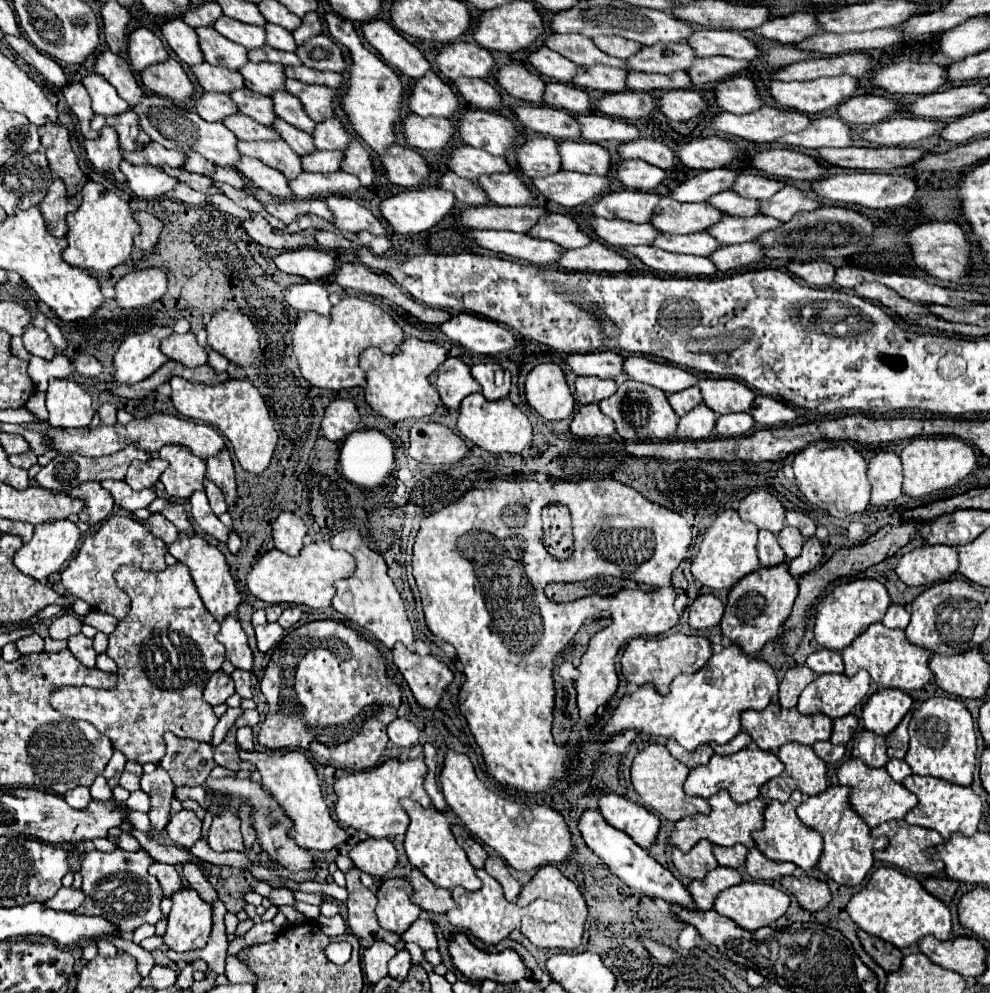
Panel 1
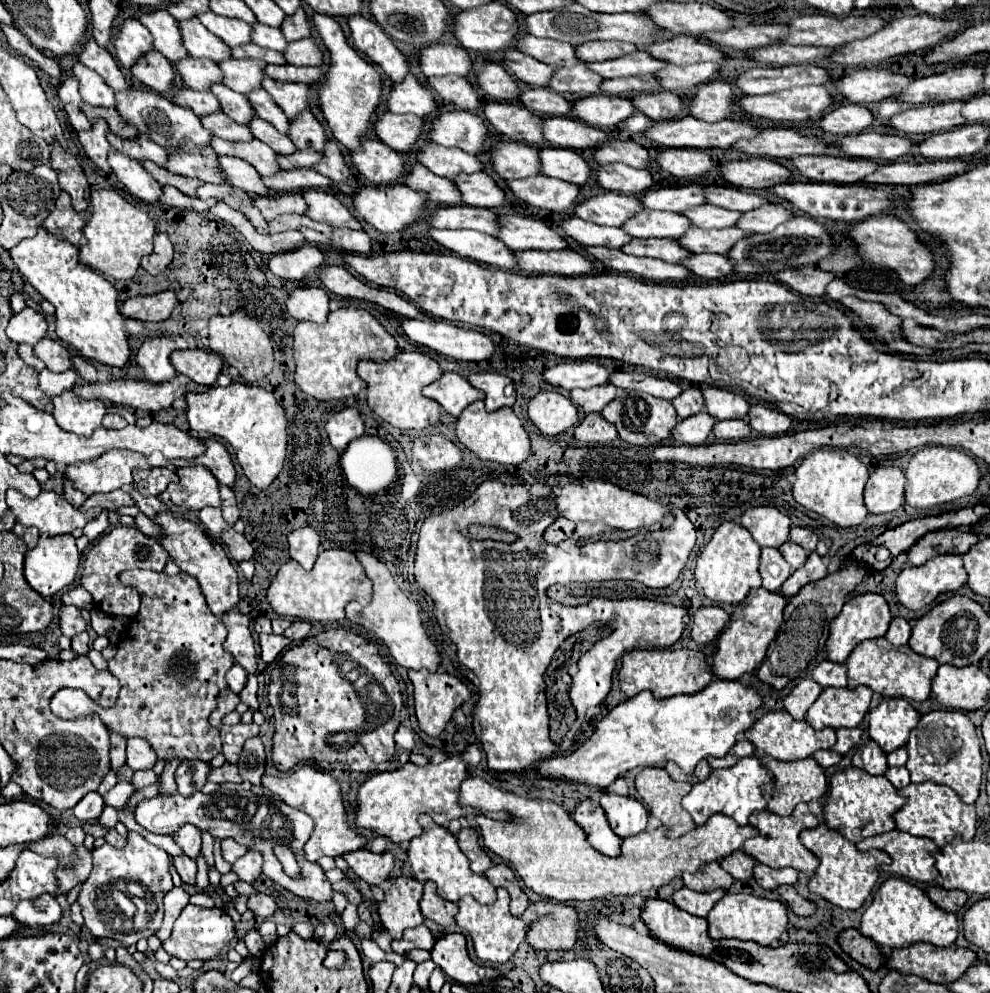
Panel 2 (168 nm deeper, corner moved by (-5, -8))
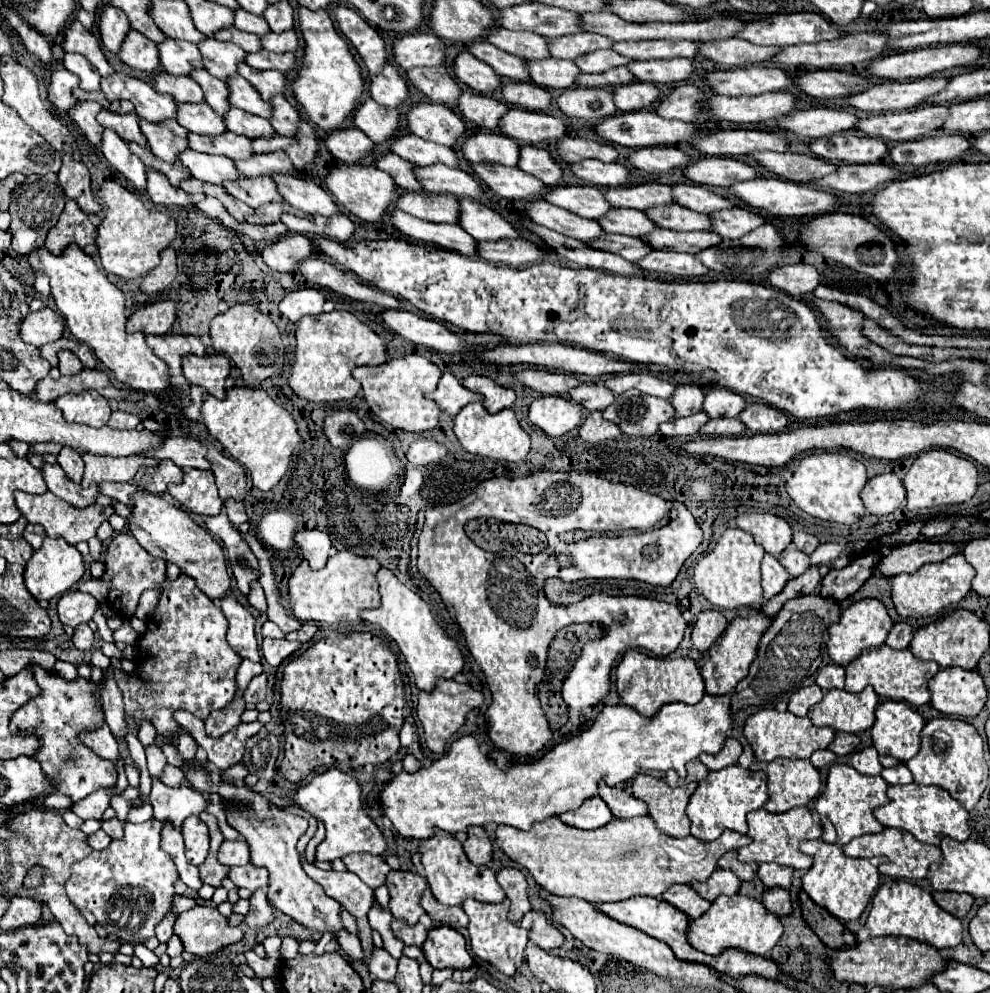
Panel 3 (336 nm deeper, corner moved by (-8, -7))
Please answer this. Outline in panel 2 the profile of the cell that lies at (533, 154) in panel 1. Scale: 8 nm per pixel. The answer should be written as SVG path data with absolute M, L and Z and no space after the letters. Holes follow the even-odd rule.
M500 142L492 148L490 162L494 170L508 180L522 180L542 174L540 148L522 142Z

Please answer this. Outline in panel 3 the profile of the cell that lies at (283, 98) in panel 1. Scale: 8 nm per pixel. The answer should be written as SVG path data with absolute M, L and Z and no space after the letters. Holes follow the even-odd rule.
M231 75L227 79L227 89L229 89L229 103L233 107L239 107L247 113L253 113L265 119L271 117L269 105L259 97L259 93L255 93L255 89L251 89L251 83L247 83L247 79L239 75Z

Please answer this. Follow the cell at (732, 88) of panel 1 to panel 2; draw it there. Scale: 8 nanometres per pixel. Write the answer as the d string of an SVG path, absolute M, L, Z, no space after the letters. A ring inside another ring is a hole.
M716 80L700 86L688 112L706 122L720 122L732 116L732 104L736 104L736 96L732 94L730 84Z

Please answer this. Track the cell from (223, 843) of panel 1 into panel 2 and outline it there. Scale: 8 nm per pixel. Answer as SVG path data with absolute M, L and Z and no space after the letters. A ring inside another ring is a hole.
M224 838L224 840L222 840L222 856L224 856L224 860L230 862L230 864L234 864L240 856L244 856L246 850L248 850L248 848L244 848L242 844L238 844L238 842L232 840L232 838Z

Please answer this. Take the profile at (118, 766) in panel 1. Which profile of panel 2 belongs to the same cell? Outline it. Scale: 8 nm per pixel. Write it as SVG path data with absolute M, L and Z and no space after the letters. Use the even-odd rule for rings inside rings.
M110 732L110 742L112 742L112 750L110 750L110 760L112 760L112 770L120 772L120 768L126 764L126 738Z

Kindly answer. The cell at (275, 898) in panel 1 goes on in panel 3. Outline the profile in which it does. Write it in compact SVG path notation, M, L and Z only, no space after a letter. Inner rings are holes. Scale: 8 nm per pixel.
M259 889L253 893L253 897L249 899L251 909L245 915L243 923L251 929L263 929L269 923L273 923L273 909L267 905L267 893L265 889Z

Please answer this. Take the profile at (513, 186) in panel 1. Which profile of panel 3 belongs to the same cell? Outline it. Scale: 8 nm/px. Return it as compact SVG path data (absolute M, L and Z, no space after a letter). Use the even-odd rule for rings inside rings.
M447 165L417 167L415 177L427 193L453 195L457 199L463 199L463 197L479 199L483 195L481 185L473 179L471 173L461 171L461 169L453 169Z

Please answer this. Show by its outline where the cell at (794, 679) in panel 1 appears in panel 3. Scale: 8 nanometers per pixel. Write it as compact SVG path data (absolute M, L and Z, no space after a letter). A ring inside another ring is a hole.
M819 685L803 687L803 689L799 689L799 691L795 691L795 693L791 695L791 699L789 699L789 711L791 711L793 715L803 717L803 715L807 715L807 711L809 711L815 703L819 703L821 697L823 697L823 691L821 691Z

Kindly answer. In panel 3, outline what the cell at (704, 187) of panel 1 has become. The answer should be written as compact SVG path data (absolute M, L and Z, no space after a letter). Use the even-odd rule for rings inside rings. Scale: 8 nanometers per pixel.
M641 183L633 187L615 187L605 189L603 197L611 207L629 207L629 209L647 209L651 205L671 203L671 187L661 183Z

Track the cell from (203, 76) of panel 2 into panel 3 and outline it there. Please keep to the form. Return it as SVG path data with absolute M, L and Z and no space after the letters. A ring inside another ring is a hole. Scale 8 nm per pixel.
M167 37L165 41L157 43L157 47L159 63L171 75L189 75L193 69L203 67L199 49L187 41Z

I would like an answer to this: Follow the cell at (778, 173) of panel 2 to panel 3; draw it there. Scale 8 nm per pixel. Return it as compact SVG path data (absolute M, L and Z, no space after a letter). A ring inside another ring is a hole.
M707 157L707 159L687 165L683 175L691 183L697 183L697 185L711 185L711 187L727 189L733 183L755 177L757 171L755 171L755 167L751 167L743 161L723 159L723 157Z

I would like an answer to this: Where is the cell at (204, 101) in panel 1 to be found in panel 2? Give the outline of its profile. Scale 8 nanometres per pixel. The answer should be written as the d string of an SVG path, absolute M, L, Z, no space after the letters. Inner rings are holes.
M178 90L174 94L174 102L180 106L188 106L196 116L210 116L214 112L222 112L218 98L212 92L194 92L194 90Z

